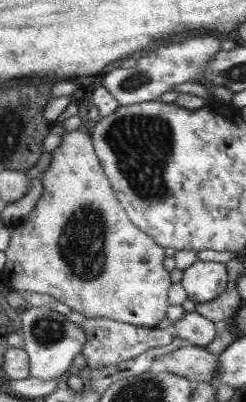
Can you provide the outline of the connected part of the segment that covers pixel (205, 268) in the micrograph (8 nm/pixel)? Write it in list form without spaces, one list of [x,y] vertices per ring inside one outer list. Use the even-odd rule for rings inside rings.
[[[197,258],[182,271],[179,283],[186,292],[186,298],[195,303],[208,303],[226,288],[225,265]]]

